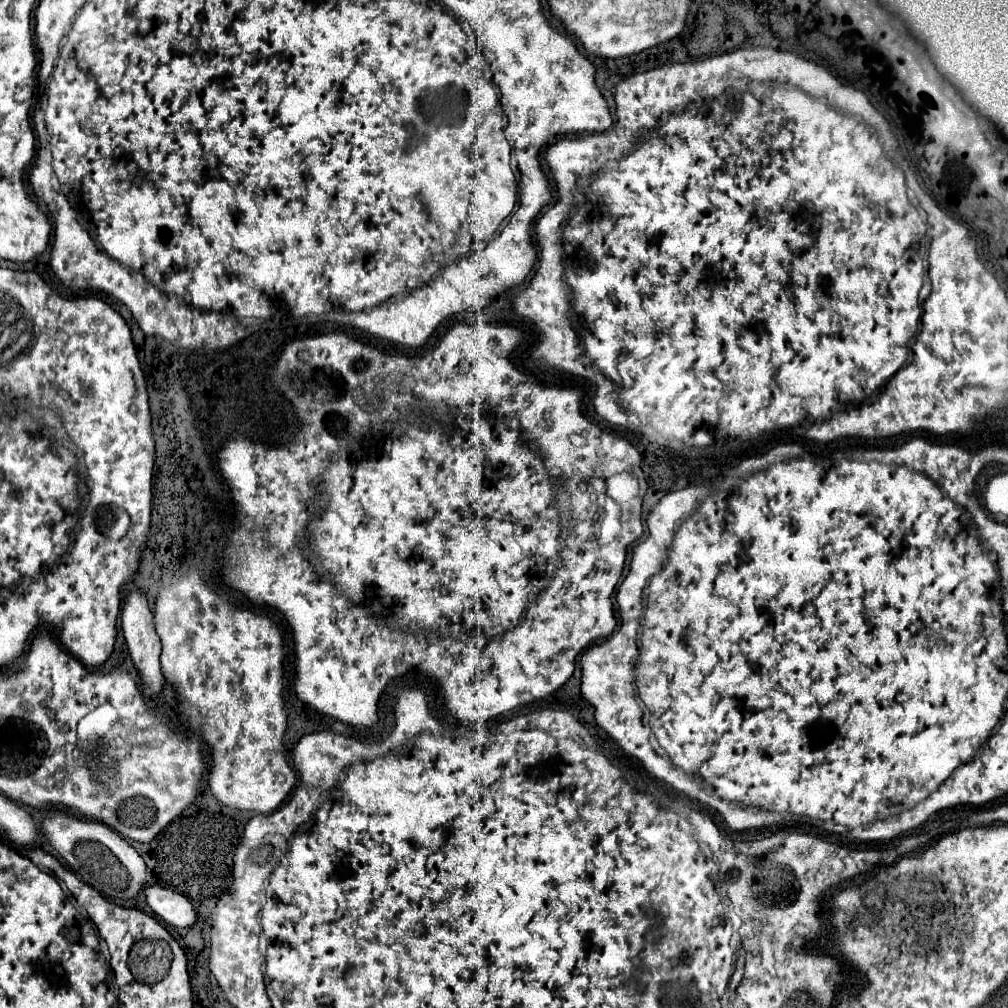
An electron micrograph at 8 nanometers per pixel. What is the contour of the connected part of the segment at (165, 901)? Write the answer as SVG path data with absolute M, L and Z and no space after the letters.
M150 886L146 888L146 902L154 914L158 914L166 924L176 928L190 928L198 922L194 906L178 892L168 888Z

